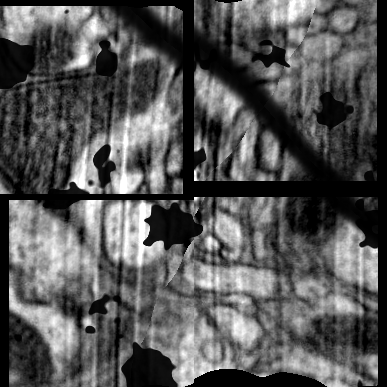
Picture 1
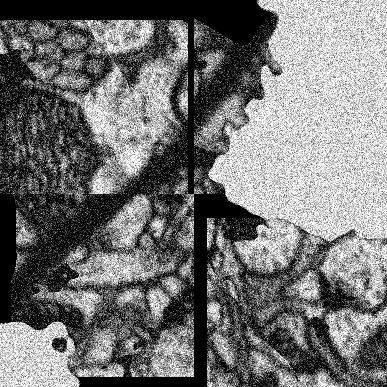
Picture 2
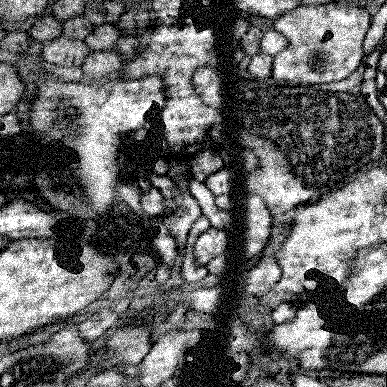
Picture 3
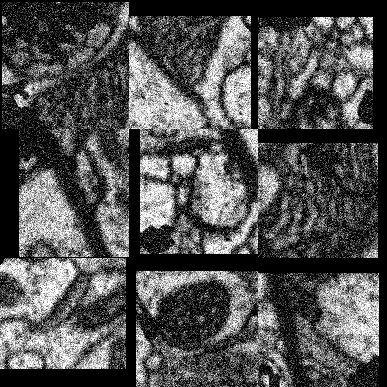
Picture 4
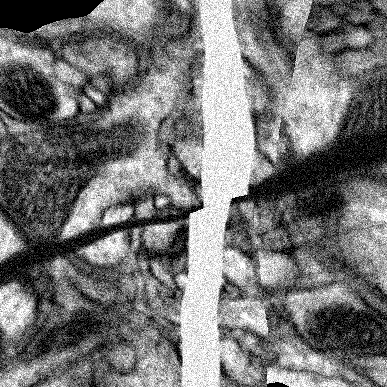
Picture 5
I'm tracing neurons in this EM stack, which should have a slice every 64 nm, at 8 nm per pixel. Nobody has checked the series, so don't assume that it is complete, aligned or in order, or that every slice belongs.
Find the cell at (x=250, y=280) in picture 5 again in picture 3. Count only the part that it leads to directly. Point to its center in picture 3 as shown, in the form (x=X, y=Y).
(x=214, y=242)

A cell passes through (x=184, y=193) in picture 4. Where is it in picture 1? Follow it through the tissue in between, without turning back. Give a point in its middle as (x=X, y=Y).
(x=155, y=169)

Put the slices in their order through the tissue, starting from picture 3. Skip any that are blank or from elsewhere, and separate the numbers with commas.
3, 1, 5, 2, 4

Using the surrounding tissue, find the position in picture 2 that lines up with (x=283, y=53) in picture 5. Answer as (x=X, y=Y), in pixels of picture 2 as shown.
(x=151, y=55)

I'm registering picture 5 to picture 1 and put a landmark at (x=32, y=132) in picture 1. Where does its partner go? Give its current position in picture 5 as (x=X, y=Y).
(x=34, y=181)

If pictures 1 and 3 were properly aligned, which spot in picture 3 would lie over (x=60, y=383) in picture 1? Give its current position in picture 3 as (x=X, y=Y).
(x=315, y=368)

